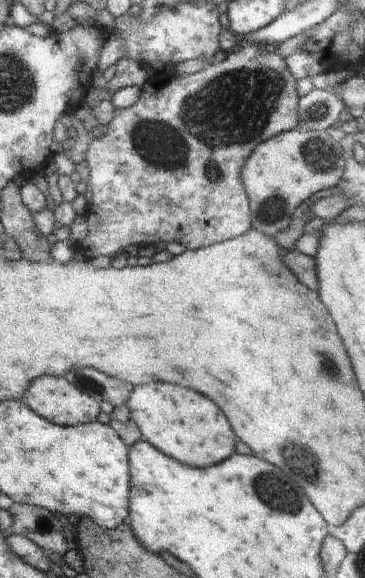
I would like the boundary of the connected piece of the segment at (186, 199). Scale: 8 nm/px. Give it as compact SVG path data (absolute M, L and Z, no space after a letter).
M244 43L238 51L229 52L223 61L213 62L206 68L187 75L180 75L176 71L169 70L166 72L155 72L141 86L141 95L138 100L130 107L116 108L114 110L112 120L105 126L106 131L99 139L91 139L86 149L86 163L91 169L87 186L91 187L92 200L88 204L88 213L98 215L102 225L92 225L86 237L80 242L77 249L88 260L99 255L108 255L113 257L124 251L125 247L139 247L142 245L154 246L158 241L176 241L182 243L185 249L194 250L196 247L200 249L202 245L212 245L223 241L234 239L238 235L246 233L252 227L250 204L246 190L242 187L242 165L258 143L262 143L270 137L274 137L279 133L297 129L298 127L298 92L296 92L296 82L294 75L290 75L288 71L263 70L263 59L270 53L265 50L266 43L254 43L248 45Z

